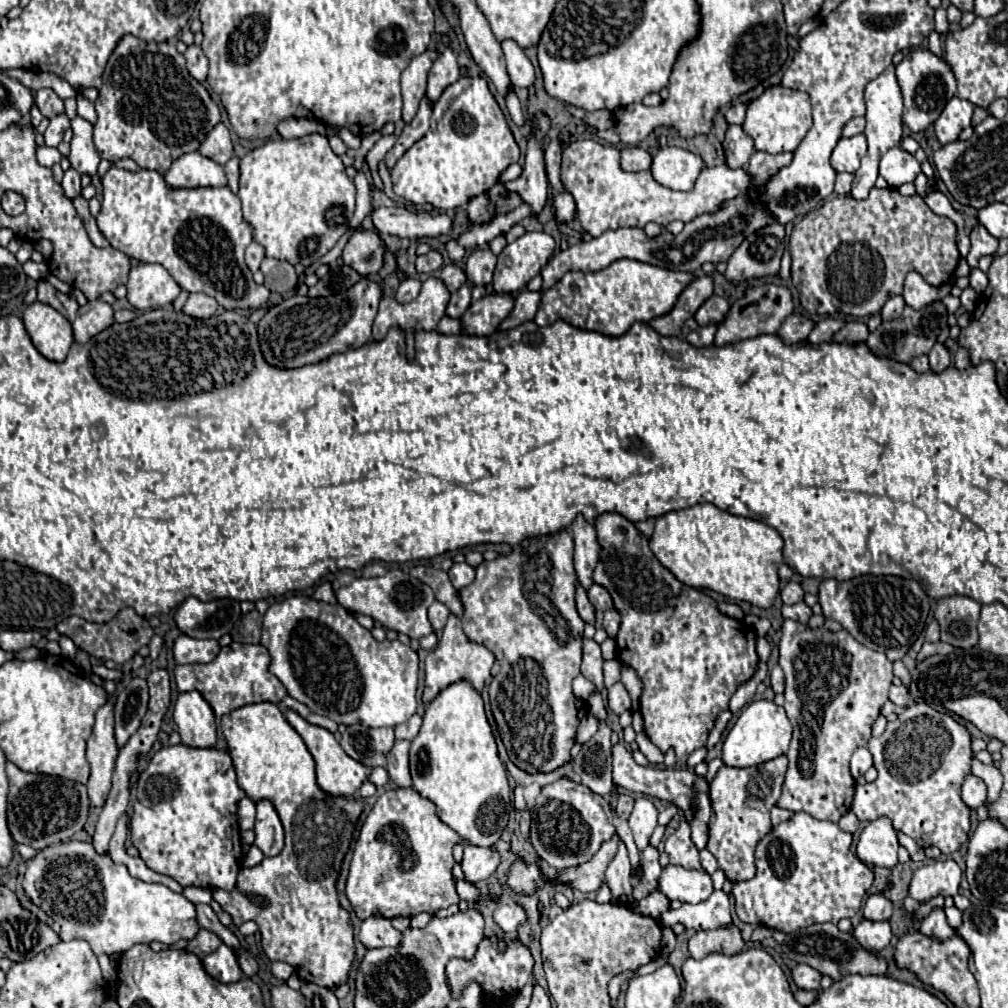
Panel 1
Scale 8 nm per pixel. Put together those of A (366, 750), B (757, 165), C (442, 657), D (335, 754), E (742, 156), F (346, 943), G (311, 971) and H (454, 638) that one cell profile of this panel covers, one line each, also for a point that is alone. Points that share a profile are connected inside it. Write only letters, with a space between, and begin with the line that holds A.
A
B
C H
D
E
F G

